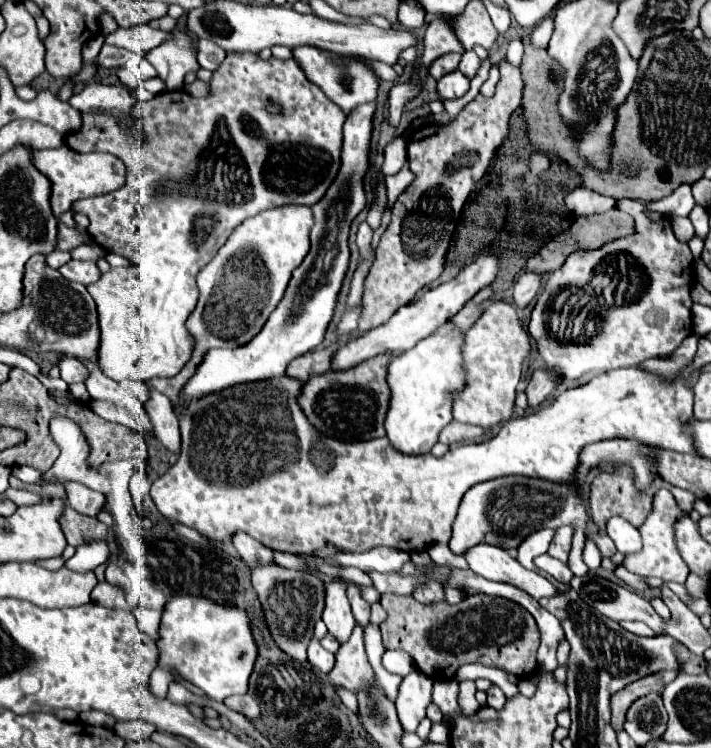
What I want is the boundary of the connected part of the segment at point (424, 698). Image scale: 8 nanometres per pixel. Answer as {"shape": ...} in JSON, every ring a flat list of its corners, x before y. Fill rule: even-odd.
{"shape":[[417,670,403,678,395,704,405,732,415,732,425,718,425,708,431,704,431,684,433,682]]}

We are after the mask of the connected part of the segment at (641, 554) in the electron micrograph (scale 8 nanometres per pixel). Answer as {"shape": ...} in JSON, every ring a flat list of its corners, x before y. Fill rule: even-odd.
{"shape":[[663,490,657,492,651,516,645,520,643,526,639,526,639,532,641,532,641,538,643,538,643,548,637,554,627,554,625,560,623,560,623,566,627,570,635,572,635,574,641,574,641,576,655,576,655,578,663,578,665,582,683,584,687,574,689,574,689,568,683,562,683,558,679,556,677,546,675,546,675,538,673,538,673,524,681,516,687,516,687,514,677,508,673,496,663,494]]}

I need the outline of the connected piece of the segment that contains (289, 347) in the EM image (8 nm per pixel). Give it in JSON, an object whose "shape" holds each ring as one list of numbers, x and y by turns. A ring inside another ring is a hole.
{"shape":[[375,102,371,104,361,104,359,108,353,108,353,112,347,116,347,122,343,126,343,150,341,150,341,168,335,176,335,180,331,182,329,190,325,192,325,196,311,206,313,210,313,216,315,216,315,224,311,228,311,250,309,254,305,256,305,260,301,262,299,268,293,270,293,278,285,290,285,296,283,300,279,302,277,310,273,310,273,314,269,316,267,324,263,326,263,330,245,346,241,348,235,348,235,350,223,350,223,348,213,348,207,352,205,360,199,364,195,376,185,384,183,392,181,392,181,404,185,402,191,402,191,400,197,400,209,392,215,392,215,390,223,390,223,388,229,388,229,386,235,386,239,382,251,382,251,380,267,380,267,378,273,378,273,376,281,376,285,374,285,368,287,364,313,350,315,346,319,346,325,338,325,332,327,332,327,326,333,318,333,312,335,312,335,304,337,304,337,296,339,296,339,290,343,286,343,278,347,274,347,268,349,268,349,228,351,228,351,222,355,220,355,216,365,208,367,204,367,198,365,198,365,190,363,190,363,178,365,174,369,172,369,152,371,152,371,132,373,132,373,116,375,116]]}

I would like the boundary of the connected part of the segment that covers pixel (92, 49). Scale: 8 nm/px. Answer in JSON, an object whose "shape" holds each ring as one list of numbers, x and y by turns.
{"shape":[[103,34,95,36,93,40,89,40,89,42,85,44,85,48,83,48,83,60,85,60,85,62,93,62,93,60,97,58,101,46,103,46]]}

